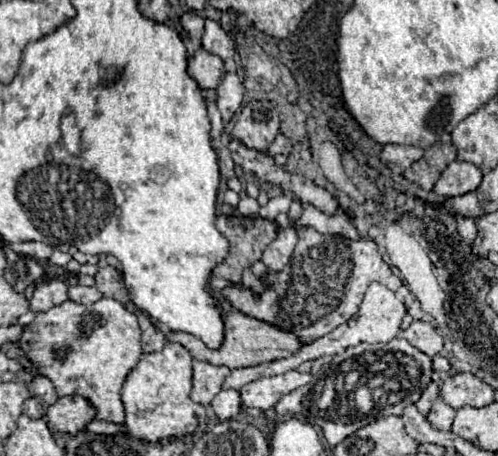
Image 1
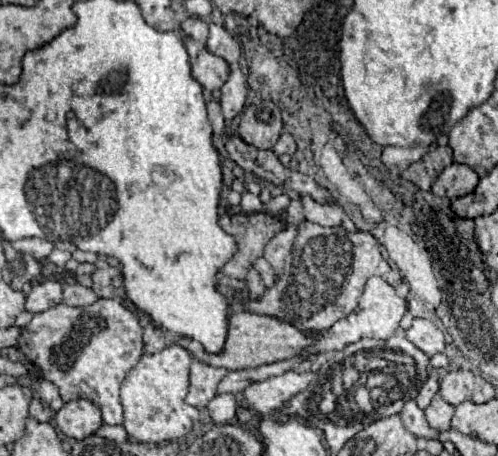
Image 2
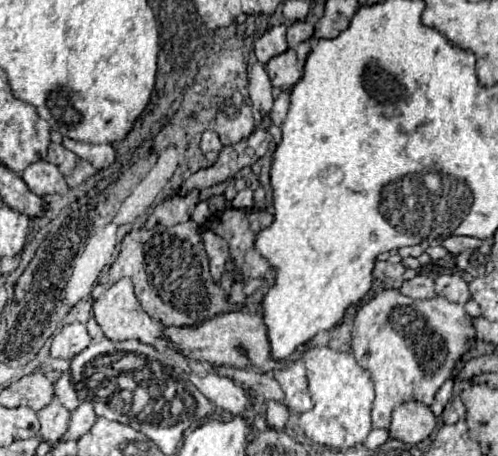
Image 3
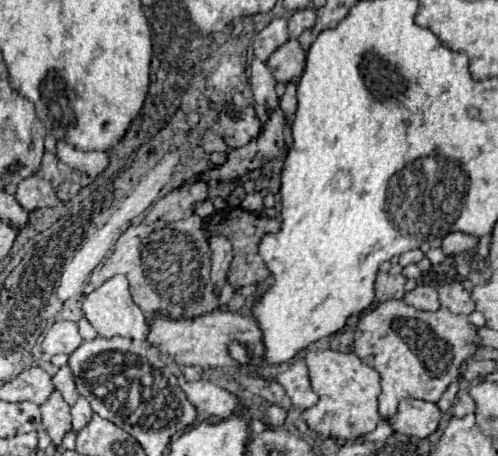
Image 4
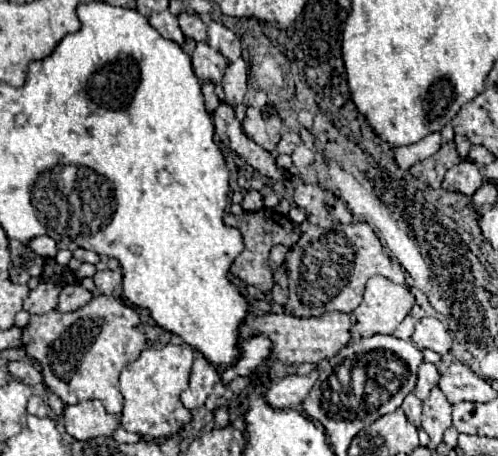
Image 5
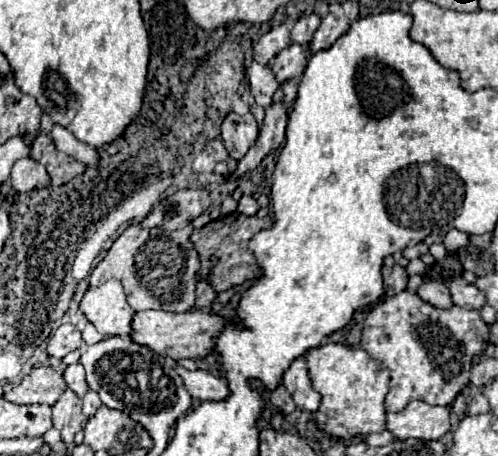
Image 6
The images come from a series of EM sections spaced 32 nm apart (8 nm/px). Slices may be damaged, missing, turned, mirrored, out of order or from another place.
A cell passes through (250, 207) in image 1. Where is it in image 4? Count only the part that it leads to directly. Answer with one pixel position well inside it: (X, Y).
(252, 203)

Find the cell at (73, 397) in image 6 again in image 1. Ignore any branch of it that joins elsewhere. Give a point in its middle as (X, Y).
(442, 415)

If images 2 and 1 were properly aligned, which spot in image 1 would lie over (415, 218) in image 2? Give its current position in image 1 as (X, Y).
(417, 217)

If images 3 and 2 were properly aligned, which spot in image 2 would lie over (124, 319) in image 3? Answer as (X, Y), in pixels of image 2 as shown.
(375, 316)

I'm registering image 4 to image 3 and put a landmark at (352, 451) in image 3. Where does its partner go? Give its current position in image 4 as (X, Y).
(359, 444)

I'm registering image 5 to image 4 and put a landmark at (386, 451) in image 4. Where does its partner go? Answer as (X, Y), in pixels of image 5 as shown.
(115, 453)

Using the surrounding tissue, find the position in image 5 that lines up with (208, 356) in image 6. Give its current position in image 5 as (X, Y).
(285, 360)

